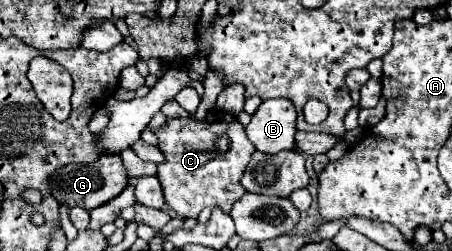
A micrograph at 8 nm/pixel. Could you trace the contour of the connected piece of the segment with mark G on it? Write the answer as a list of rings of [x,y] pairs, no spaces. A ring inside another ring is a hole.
[[[104,155],[96,163],[90,163],[90,165],[72,163],[72,165],[64,165],[60,171],[54,171],[54,175],[50,175],[50,191],[58,199],[60,205],[84,207],[86,211],[92,211],[92,209],[108,203],[116,195],[120,195],[122,189],[128,185],[128,181],[130,179],[126,175],[120,155]]]

